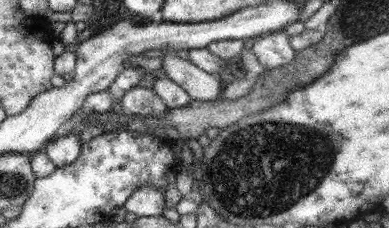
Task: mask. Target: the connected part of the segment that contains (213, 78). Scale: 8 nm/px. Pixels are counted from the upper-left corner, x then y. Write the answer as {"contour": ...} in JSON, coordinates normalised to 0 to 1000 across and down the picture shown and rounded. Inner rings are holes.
{"contour":[[[452,228],[416,241],[419,320],[460,382],[468,382],[494,439],[548,443],[568,421],[578,373],[568,338],[532,320],[481,259],[458,250]]]}

